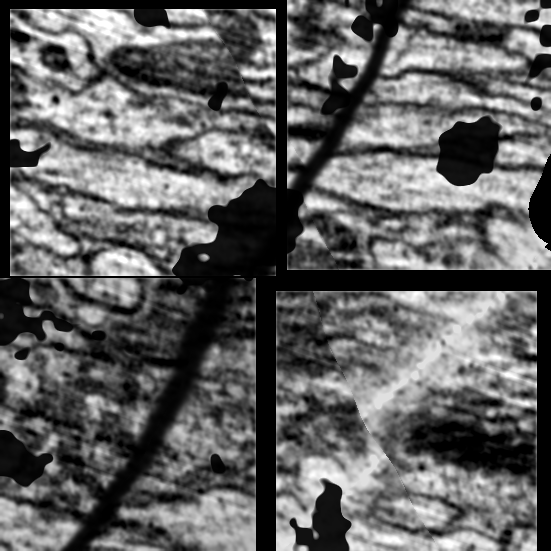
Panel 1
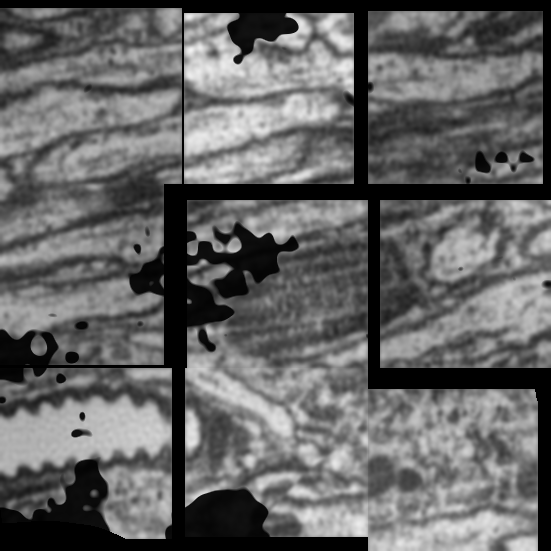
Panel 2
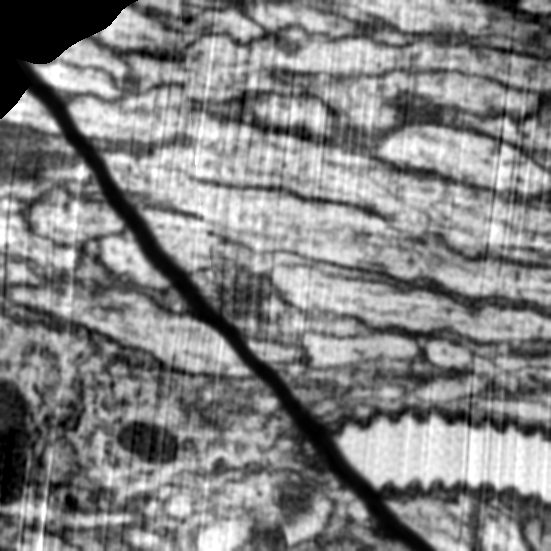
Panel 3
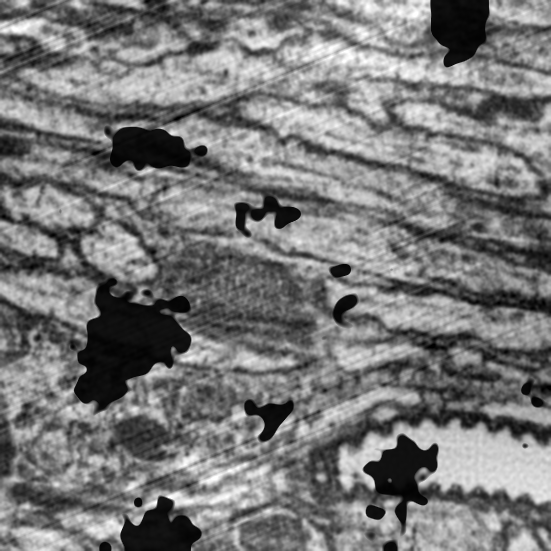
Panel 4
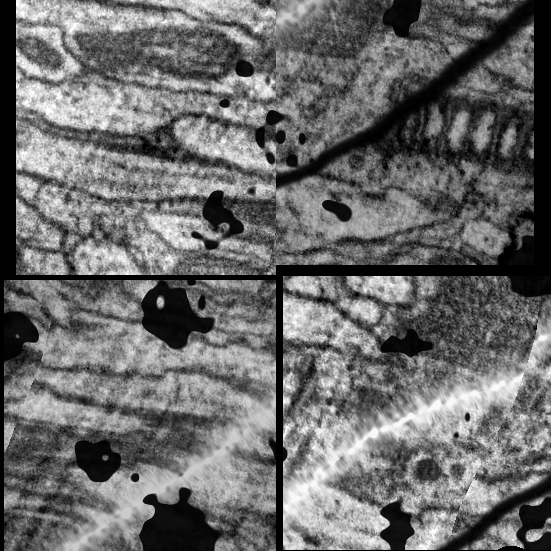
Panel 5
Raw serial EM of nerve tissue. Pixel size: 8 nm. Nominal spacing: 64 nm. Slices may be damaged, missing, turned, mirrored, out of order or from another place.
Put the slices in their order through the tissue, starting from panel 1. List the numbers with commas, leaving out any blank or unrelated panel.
1, 5, 2, 4, 3

